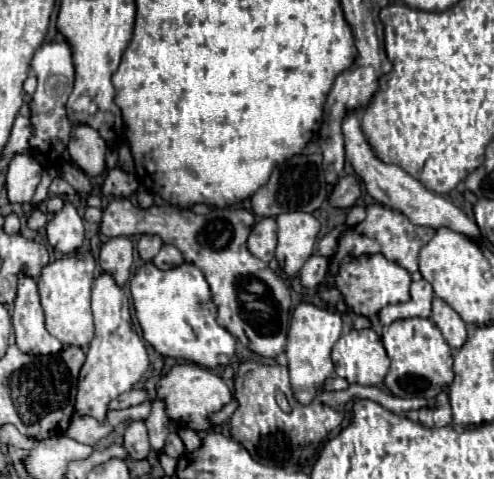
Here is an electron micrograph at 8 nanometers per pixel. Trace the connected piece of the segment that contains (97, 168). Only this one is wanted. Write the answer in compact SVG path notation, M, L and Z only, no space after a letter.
M73 124L67 150L69 150L71 160L83 172L87 172L91 176L103 174L107 144L95 128L91 128L87 124Z

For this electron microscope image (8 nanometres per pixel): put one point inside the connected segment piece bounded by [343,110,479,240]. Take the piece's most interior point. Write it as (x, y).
(390, 185)

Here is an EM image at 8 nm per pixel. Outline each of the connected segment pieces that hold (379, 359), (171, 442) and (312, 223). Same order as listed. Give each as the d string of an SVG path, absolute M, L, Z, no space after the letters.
M371 328L351 330L347 336L341 336L331 358L337 375L349 384L379 386L389 368L383 342Z
M169 434L163 452L165 452L167 456L171 456L171 458L179 458L179 456L185 452L185 446L183 446L183 442L181 442L181 438L179 438L177 434Z
M287 212L283 216L277 216L277 224L277 260L285 274L297 274L305 260L313 254L321 224L309 212Z

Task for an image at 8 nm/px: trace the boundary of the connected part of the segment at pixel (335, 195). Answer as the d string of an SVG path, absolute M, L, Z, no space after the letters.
M341 176L329 196L329 204L335 208L351 208L359 198L361 188L355 176Z

